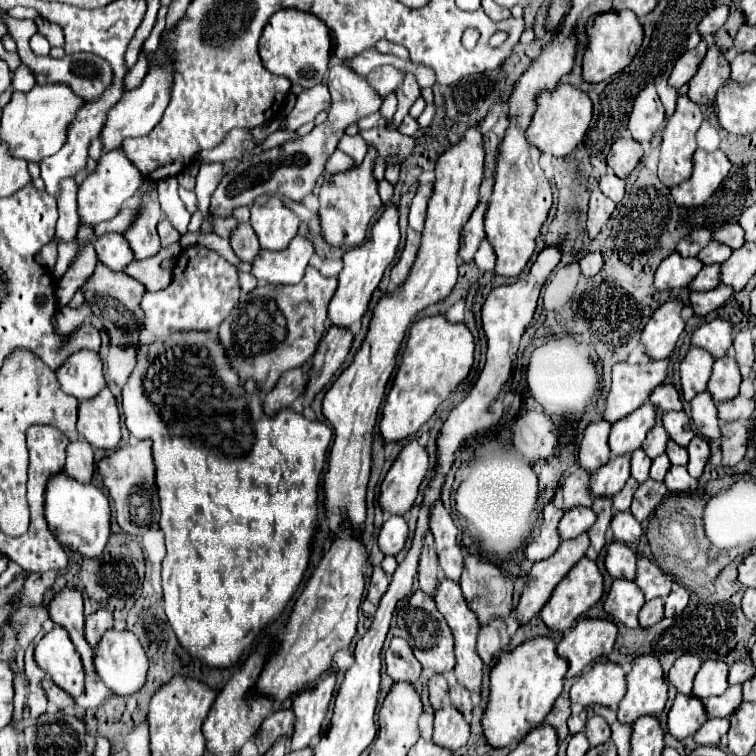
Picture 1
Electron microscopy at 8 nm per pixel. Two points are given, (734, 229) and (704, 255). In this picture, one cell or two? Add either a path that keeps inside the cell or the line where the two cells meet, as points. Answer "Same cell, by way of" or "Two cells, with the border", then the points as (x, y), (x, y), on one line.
Two cells, with the border (712, 240), (716, 240), (718, 241), (718, 243), (721, 243), (722, 245), (727, 245), (730, 249), (733, 250)

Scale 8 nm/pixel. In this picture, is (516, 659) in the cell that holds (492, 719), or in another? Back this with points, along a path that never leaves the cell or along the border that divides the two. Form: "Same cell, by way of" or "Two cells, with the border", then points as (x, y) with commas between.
Same cell, by way of (514, 691)

